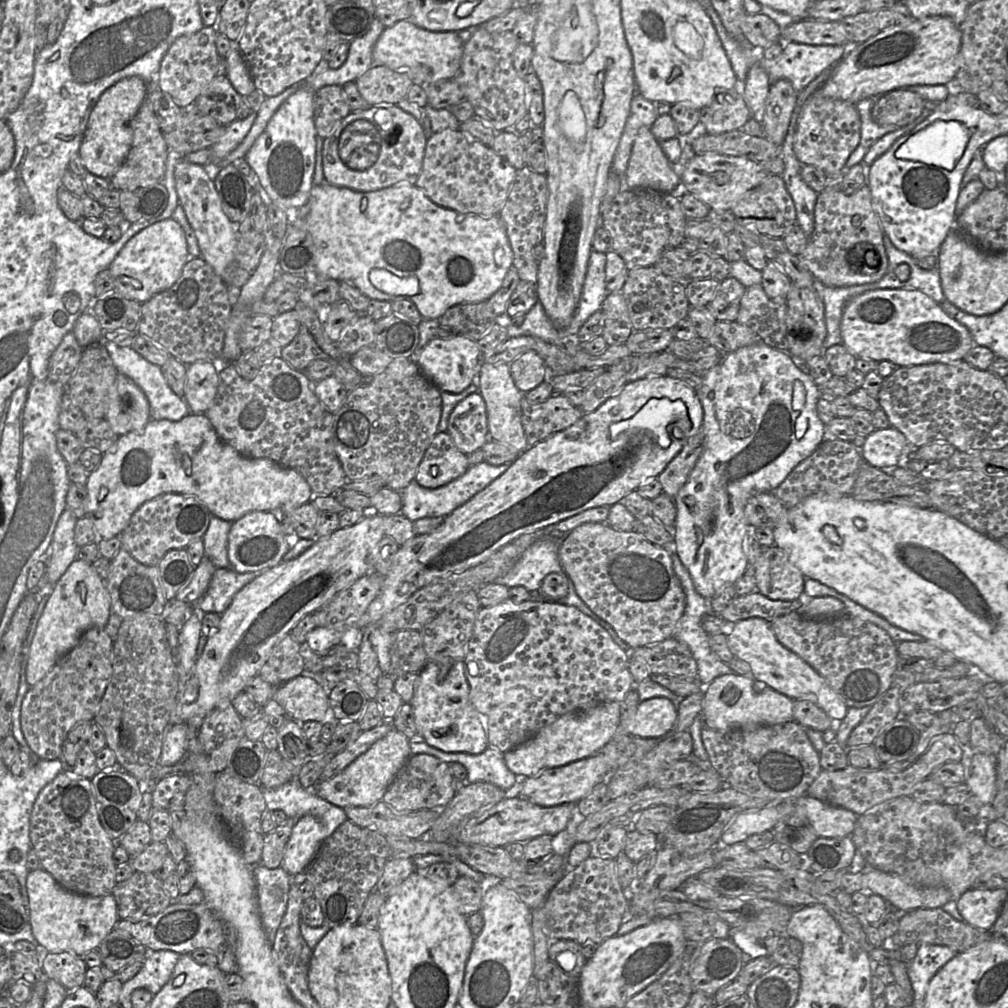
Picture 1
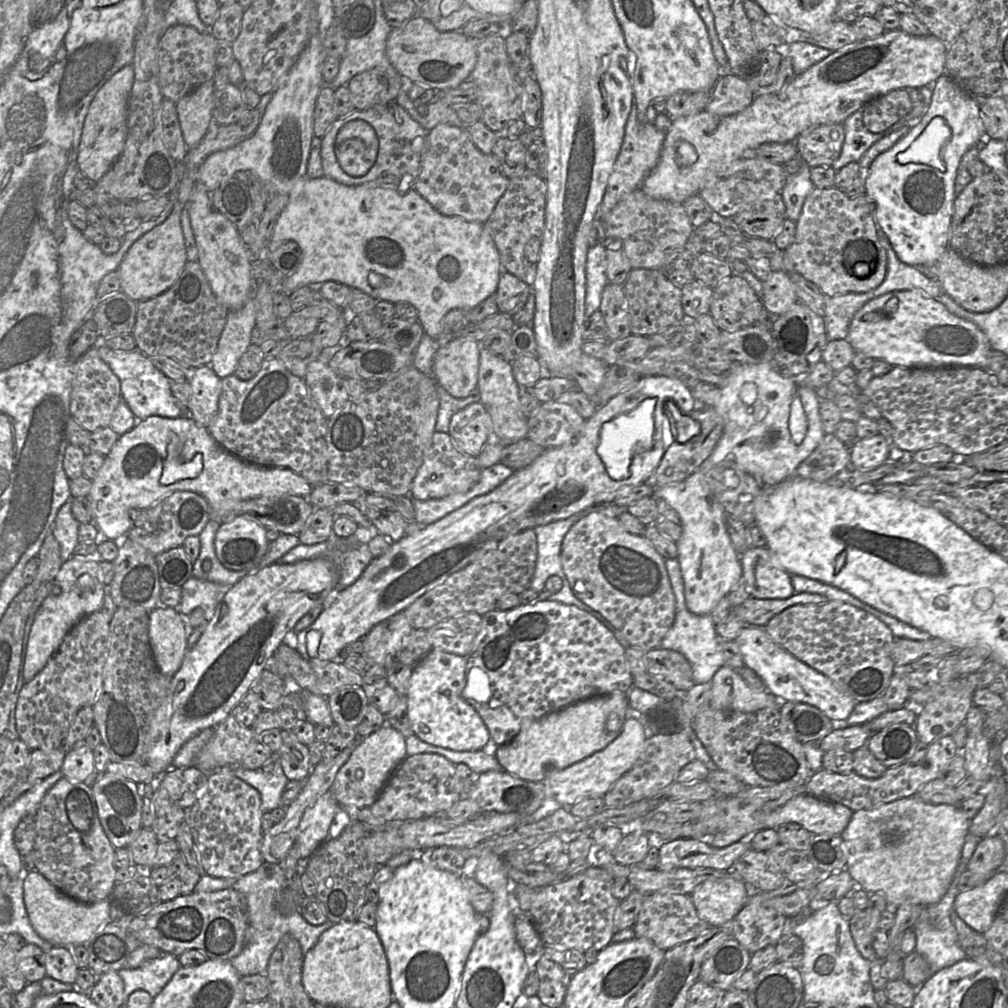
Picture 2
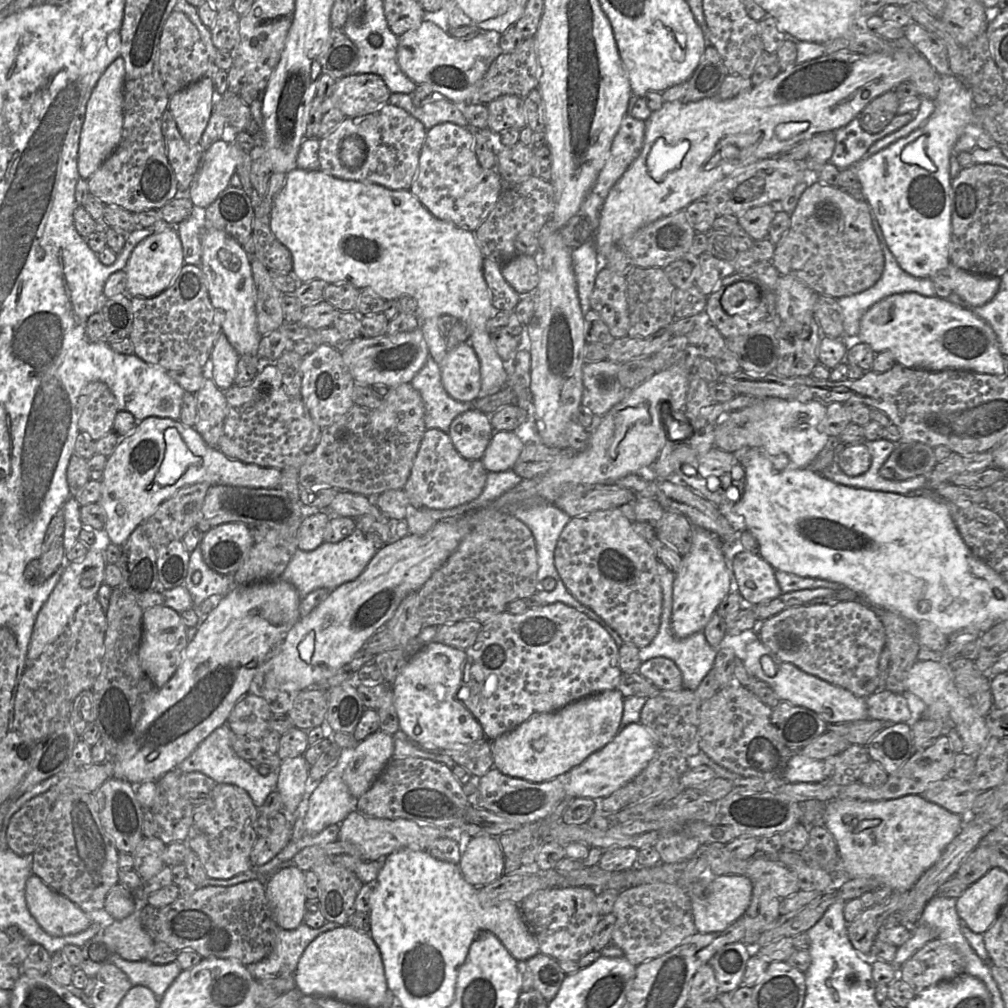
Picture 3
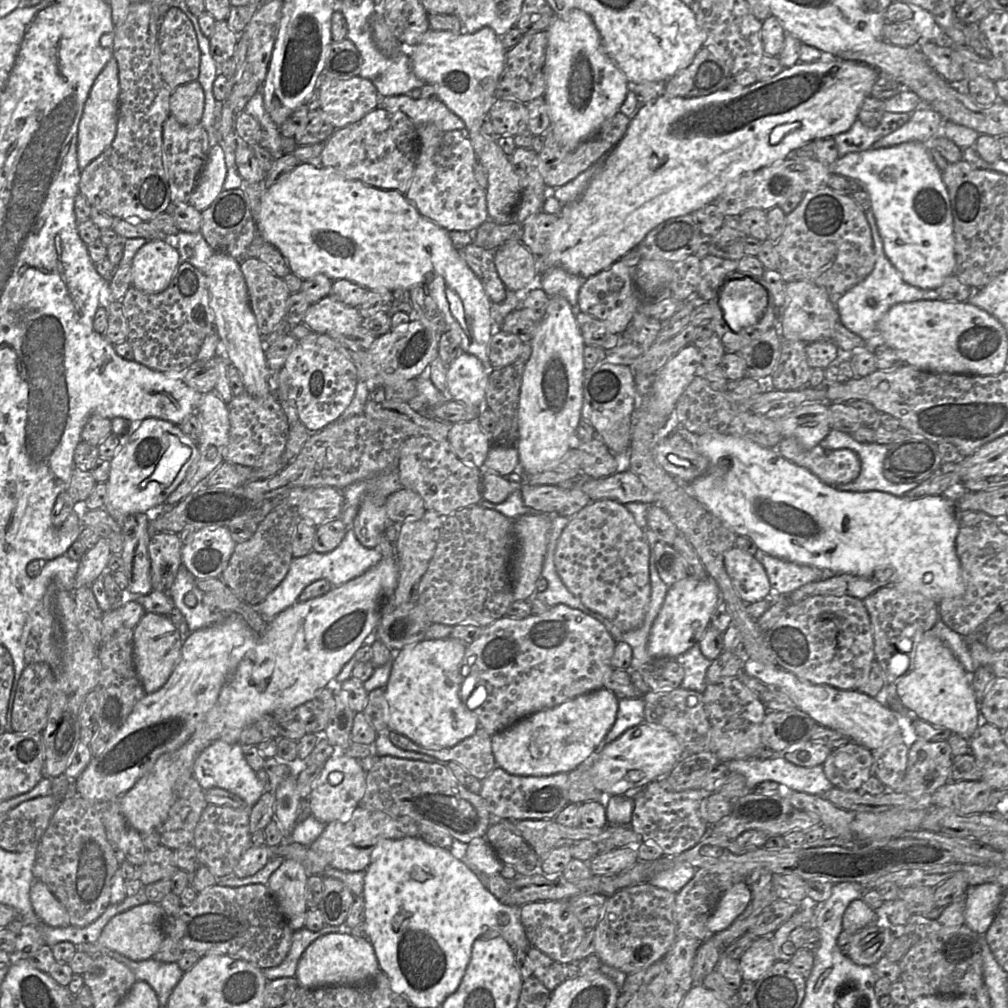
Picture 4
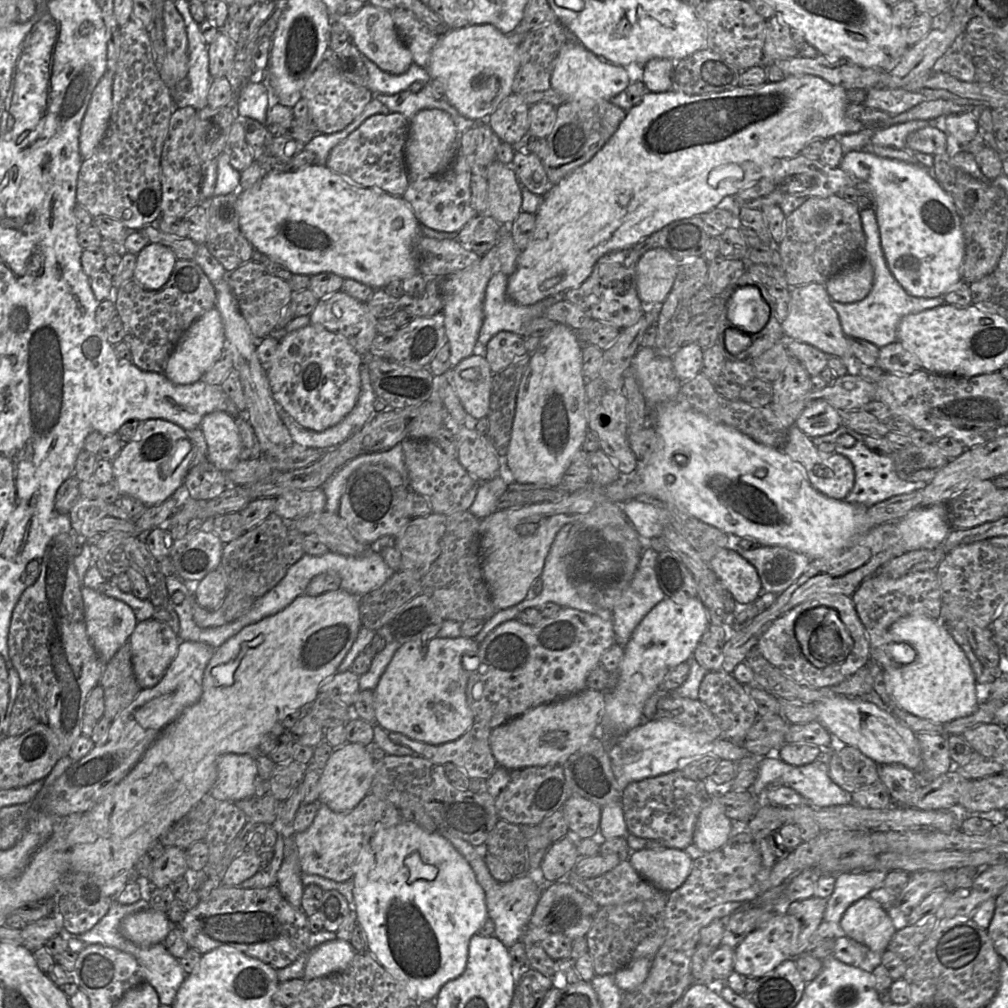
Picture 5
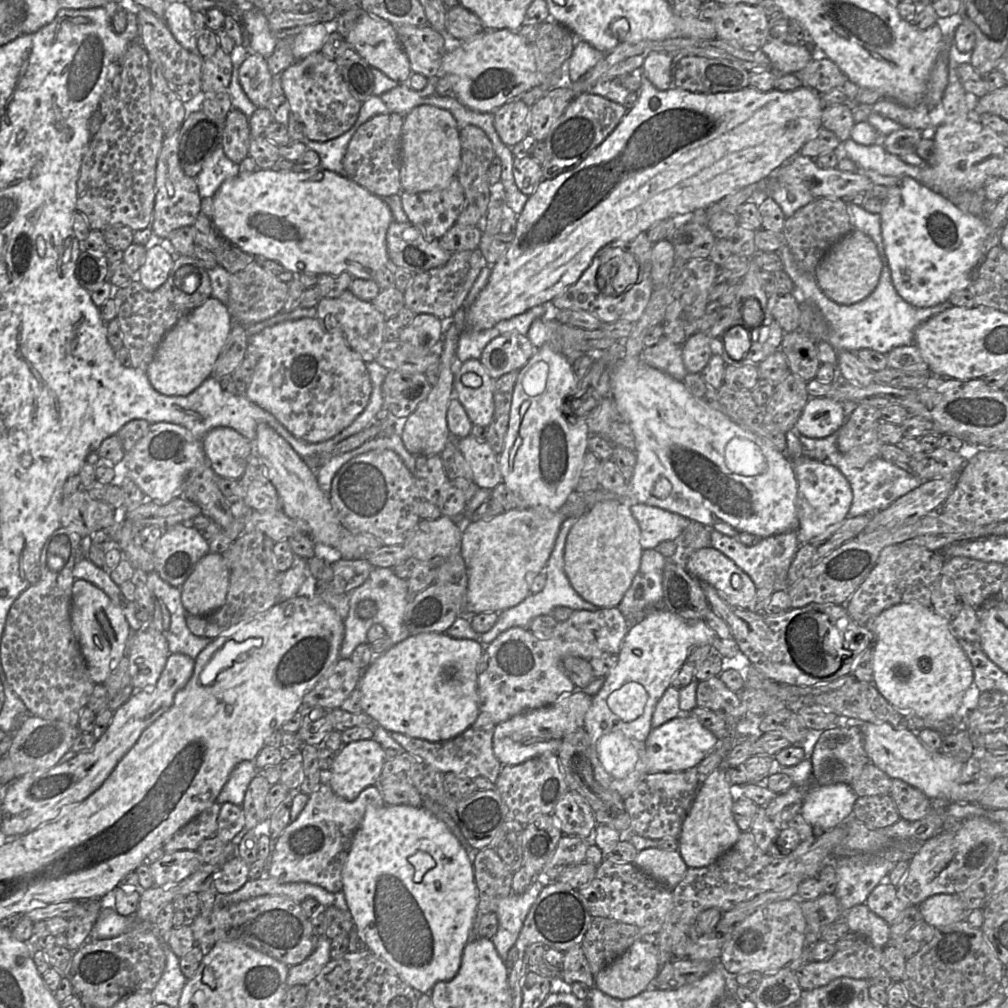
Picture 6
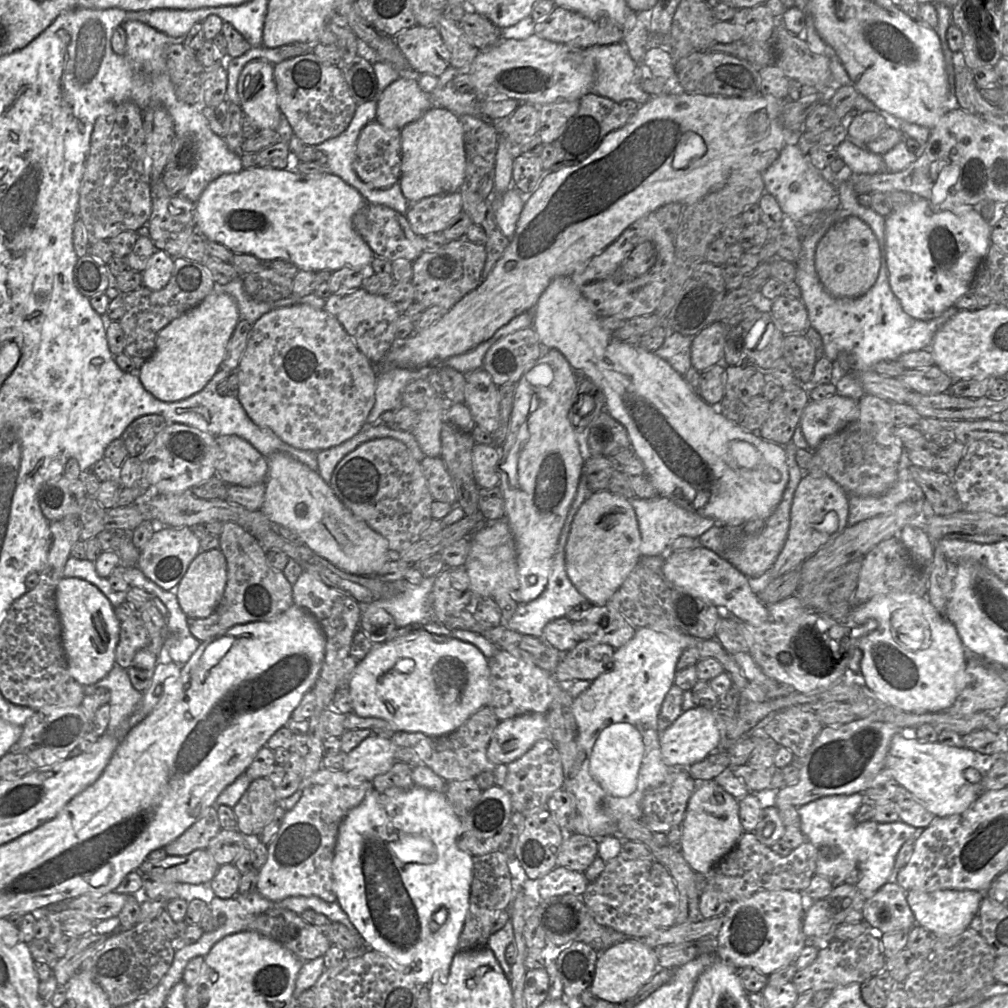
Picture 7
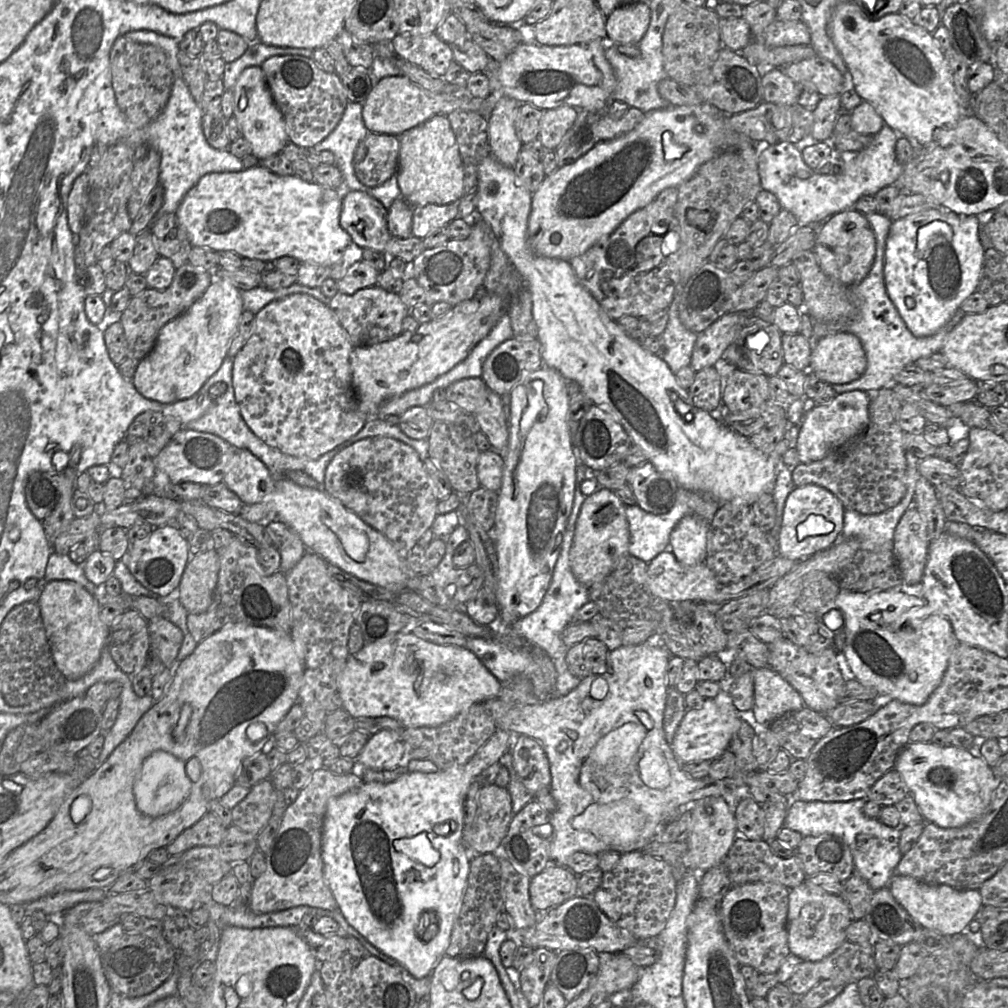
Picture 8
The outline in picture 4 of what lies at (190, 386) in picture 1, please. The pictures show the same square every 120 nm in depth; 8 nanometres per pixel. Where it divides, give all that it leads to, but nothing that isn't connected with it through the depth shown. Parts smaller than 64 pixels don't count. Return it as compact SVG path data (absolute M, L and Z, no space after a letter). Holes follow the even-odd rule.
M211 391L202 394L202 398L197 407L197 417L201 425L201 433L198 443L198 456L187 471L187 474L181 484L167 497L162 505L153 509L153 515L161 514L170 507L173 507L188 494L190 494L199 484L199 482L215 471L224 463L224 450L229 443L230 419L228 405L216 393Z

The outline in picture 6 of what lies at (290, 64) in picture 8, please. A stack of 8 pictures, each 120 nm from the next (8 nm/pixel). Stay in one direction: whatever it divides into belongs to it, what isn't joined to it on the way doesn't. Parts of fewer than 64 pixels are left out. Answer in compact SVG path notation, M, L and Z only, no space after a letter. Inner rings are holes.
M320 52L295 61L289 66L282 74L282 88L289 101L291 112L298 115L303 124L304 137L311 141L327 142L343 135L354 125L359 116L362 102L350 93L335 60L326 58Z

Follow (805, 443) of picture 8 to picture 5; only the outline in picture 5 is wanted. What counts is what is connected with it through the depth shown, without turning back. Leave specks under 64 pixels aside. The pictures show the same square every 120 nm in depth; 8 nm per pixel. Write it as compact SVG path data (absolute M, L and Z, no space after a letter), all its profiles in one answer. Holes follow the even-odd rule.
M825 402L809 405L802 411L794 424L809 438L830 434L841 425L841 412Z

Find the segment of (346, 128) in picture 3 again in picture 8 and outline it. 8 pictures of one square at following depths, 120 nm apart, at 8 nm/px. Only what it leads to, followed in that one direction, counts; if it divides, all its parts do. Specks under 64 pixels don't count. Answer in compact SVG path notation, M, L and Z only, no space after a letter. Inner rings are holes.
M368 131L354 155L354 170L361 183L377 187L398 173L399 137Z

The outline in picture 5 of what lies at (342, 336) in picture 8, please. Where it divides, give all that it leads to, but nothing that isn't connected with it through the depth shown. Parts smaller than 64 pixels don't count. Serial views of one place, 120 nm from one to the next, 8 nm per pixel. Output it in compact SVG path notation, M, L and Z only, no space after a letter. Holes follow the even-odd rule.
M308 324L284 336L267 377L273 399L300 425L323 431L348 415L361 390L362 356L342 336Z

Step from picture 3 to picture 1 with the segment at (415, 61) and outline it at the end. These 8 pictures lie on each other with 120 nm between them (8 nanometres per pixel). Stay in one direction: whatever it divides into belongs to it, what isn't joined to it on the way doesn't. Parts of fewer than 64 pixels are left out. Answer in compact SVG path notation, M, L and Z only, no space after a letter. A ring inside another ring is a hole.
M400 20L385 27L373 49L374 65L407 74L413 83L426 86L438 80L452 79L457 72L464 42L455 31L430 31L410 20Z

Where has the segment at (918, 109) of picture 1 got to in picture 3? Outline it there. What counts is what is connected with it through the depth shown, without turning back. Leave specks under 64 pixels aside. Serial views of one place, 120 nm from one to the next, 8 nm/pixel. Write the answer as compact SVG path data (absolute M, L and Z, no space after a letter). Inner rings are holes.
M893 90L876 97L859 114L861 127L871 134L881 132L897 115L900 101Z

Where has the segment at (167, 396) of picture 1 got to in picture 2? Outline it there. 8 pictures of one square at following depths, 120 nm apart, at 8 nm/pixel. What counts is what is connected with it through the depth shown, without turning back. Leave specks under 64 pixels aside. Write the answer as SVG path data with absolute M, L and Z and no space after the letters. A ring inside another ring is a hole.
M105 345L97 346L100 358L110 367L119 378L122 400L126 402L138 420L145 420L150 416L179 418L182 411L176 404L171 391L171 380L167 378L151 362L150 357L138 349L133 351L112 350Z

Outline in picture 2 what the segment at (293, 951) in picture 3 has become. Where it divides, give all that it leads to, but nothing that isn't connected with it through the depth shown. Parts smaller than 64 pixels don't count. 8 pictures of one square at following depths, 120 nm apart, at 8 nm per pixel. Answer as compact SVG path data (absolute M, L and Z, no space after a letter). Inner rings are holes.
M266 862L256 871L236 879L232 885L232 888L244 895L249 914L246 944L241 953L230 960L241 976L266 973L270 957L284 935L290 934L296 938L303 953L306 954L315 946L322 933L334 925L329 920L321 925L312 925L303 918L300 912L287 916L281 915L275 908L275 897L286 886L284 869L279 864Z

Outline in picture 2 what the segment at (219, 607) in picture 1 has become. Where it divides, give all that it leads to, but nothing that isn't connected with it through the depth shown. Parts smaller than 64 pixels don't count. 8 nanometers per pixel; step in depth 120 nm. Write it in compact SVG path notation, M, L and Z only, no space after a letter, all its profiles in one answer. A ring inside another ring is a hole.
M189 578L181 587L182 596L178 606L174 607L181 615L189 614L197 607L216 607L233 585Z

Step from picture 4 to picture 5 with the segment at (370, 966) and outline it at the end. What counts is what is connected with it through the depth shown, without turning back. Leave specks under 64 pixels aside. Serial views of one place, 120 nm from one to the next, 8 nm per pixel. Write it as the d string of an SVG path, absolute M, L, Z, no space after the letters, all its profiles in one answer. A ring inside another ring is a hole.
M336 938L325 942L309 954L303 979L309 981L341 972L349 966L355 955L356 951L349 941Z

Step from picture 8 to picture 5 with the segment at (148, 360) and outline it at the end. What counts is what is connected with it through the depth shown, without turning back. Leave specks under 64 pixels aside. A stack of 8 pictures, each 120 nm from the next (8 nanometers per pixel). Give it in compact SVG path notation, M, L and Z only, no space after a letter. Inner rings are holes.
M213 307L196 319L183 333L167 361L163 374L176 385L193 384L202 379L224 348L222 318L218 309Z

